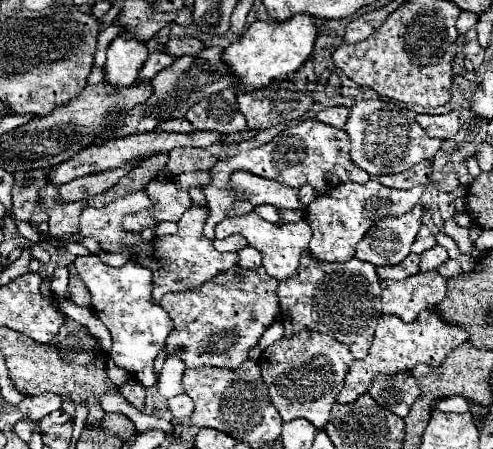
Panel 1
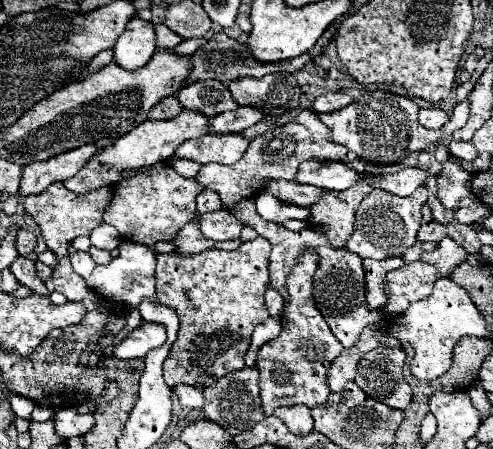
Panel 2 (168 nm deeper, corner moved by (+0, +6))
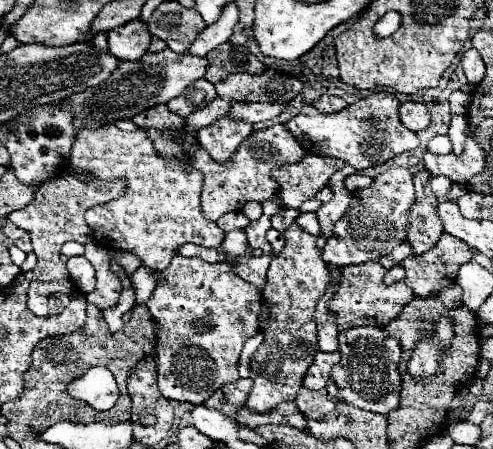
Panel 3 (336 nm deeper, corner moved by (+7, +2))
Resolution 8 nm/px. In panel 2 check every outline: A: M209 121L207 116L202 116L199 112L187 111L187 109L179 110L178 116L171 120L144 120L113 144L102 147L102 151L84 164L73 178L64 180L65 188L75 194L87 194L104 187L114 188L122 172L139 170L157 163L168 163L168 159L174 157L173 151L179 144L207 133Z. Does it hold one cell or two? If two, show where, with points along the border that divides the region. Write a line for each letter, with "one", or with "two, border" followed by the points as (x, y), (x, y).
A: one

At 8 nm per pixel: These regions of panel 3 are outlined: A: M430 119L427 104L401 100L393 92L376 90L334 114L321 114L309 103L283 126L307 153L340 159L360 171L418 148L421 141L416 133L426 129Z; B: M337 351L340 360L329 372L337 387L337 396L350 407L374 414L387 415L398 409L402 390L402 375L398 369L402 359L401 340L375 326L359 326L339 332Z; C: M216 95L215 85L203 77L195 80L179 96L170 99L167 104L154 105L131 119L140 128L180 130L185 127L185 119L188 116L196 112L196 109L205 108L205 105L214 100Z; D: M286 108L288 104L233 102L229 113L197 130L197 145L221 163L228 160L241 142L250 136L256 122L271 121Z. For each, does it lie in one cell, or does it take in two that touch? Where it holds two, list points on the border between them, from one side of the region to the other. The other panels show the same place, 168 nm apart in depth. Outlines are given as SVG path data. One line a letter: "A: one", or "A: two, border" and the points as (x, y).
A: two, border (401, 100), (397, 107), (399, 121), (415, 133)
B: one
C: two, border (166, 104), (166, 107), (173, 114), (185, 118)
D: two, border (229, 113), (235, 119), (246, 119), (253, 124)

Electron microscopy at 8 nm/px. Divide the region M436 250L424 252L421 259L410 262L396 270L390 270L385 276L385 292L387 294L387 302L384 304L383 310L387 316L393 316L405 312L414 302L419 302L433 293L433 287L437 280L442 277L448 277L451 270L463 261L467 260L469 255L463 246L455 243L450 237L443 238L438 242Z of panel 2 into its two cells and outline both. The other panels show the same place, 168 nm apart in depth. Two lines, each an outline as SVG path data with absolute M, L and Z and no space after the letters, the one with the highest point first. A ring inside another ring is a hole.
M450 237L443 238L438 244L436 250L424 252L421 260L439 268L442 277L448 277L451 270L467 260L469 255L463 246L455 243Z
M419 259L385 276L387 302L383 310L387 316L405 312L414 302L419 302L433 293L437 280L442 278L439 268Z

